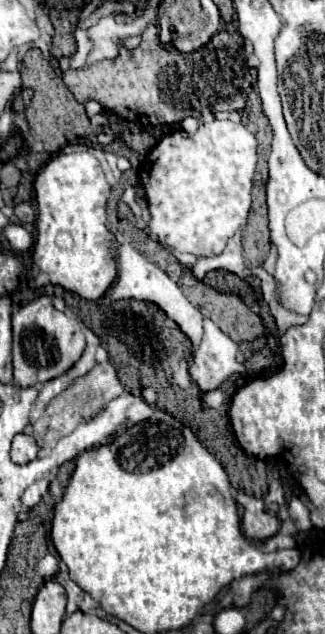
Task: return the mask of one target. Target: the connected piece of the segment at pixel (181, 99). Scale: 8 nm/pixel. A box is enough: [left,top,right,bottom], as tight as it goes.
[62,25,252,125]

